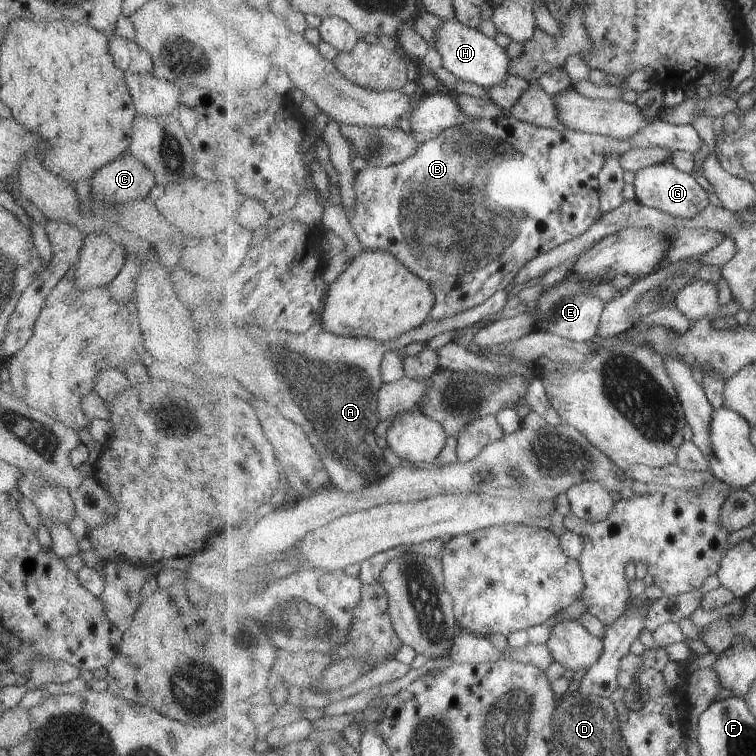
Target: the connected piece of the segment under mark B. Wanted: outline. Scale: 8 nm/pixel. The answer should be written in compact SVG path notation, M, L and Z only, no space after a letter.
M511 114L497 119L464 120L457 126L451 126L437 138L420 143L417 152L403 162L389 166L367 165L363 170L359 170L354 176L355 205L348 220L364 250L387 250L387 252L397 256L411 272L430 283L436 294L436 303L428 320L443 320L483 304L494 294L510 286L527 262L574 238L579 238L579 235L585 234L598 221L599 206L602 205L599 194L599 175L602 173L603 166L607 164L607 158L610 157L609 149L619 149L621 156L627 154L629 150L635 150L635 148L655 148L655 146L674 151L685 150L695 154L703 146L703 143L705 143L703 138L699 136L699 131L693 125L676 125L661 119L655 119L651 124L647 124L647 128L639 130L631 138L613 138L609 135L585 133L570 128L557 130L539 127L535 124L524 123Z

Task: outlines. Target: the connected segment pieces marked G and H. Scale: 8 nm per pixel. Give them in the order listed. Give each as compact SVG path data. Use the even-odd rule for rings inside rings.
M665 161L640 170L635 174L633 184L635 198L641 204L676 217L694 219L710 205L707 191L703 190L703 186L695 180L695 176L679 170L671 162Z
M457 18L445 20L443 26L437 30L435 48L440 53L442 66L450 71L456 79L488 88L495 84L501 84L510 75L511 58L507 56L505 47L499 46L495 38L487 36L478 27L465 26Z

